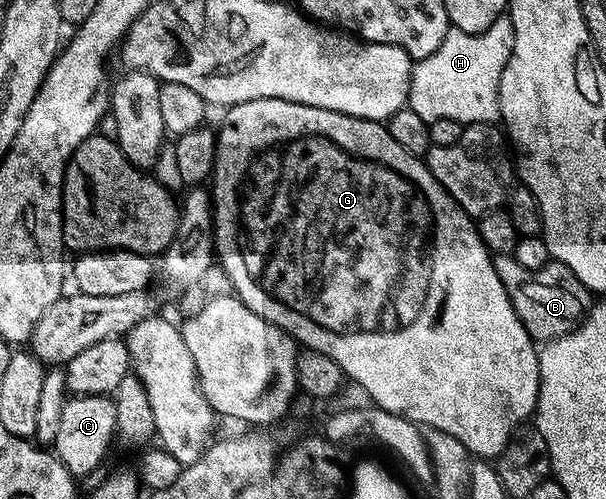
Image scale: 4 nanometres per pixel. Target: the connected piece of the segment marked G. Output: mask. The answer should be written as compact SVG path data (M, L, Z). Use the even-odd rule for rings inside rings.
M278 98L240 102L228 107L224 114L225 119L221 122L221 130L219 126L216 131L217 159L213 165L211 179L213 245L216 261L229 277L235 297L247 308L251 308L251 312L255 312L263 320L285 331L292 337L294 343L300 344L304 349L318 350L331 356L331 360L339 364L342 375L348 381L350 378L351 381L358 382L377 401L374 403L380 409L406 418L408 422L420 424L431 430L442 430L455 436L459 444L469 449L470 455L477 457L478 454L481 457L478 459L498 458L516 430L534 417L537 409L537 393L541 383L539 350L527 332L527 328L523 328L503 288L503 280L499 280L495 272L493 255L483 244L474 219L461 210L456 200L439 184L439 180L431 176L428 166L418 155L406 152L395 144L395 140L391 140L388 129L382 123ZM239 208L243 208L241 224L245 232L245 252L247 252L243 260L247 264L249 256L259 256L263 264L253 274L255 280L247 282L253 288L251 294L245 292L243 276L235 264L237 250L235 250L233 238L237 230L235 222L239 224L239 212L241 212Z

